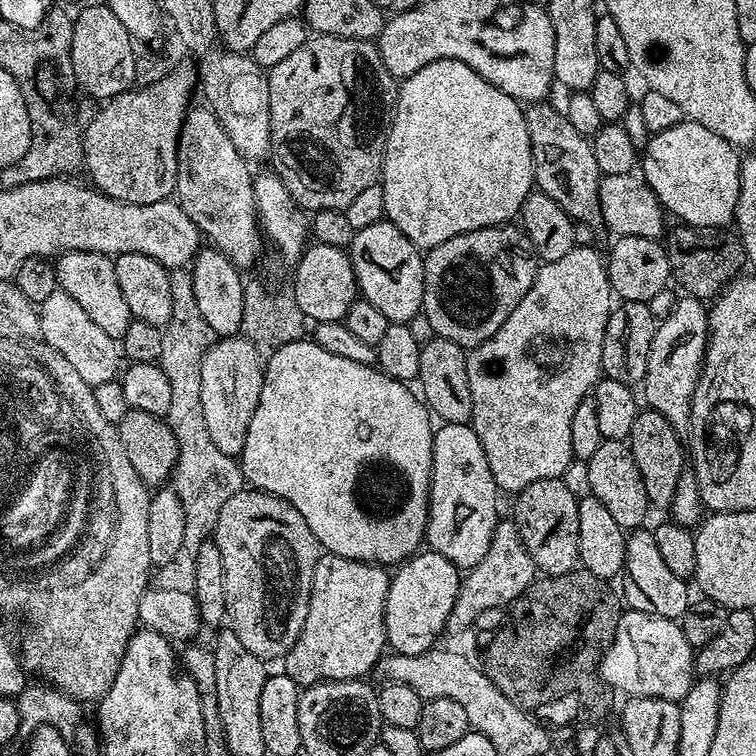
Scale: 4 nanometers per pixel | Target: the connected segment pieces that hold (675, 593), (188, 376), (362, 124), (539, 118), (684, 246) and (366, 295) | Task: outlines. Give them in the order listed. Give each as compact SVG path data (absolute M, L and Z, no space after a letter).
M632 530L626 536L626 554L624 555L624 570L622 573L622 581L624 580L624 596L622 592L622 600L629 609L634 611L642 611L650 615L658 615L662 618L672 621L679 621L680 617L688 611L690 607L690 599L688 600L688 584L682 577L678 577L673 571L666 566L665 559L659 553L657 542L651 531Z
M175 268L169 271L169 276L174 310L170 314L170 322L162 330L162 354L158 363L162 374L166 374L170 382L170 410L166 419L178 442L178 462L170 484L178 498L182 498L182 510L186 510L184 552L194 554L198 546L215 533L222 505L241 492L246 481L237 457L222 454L222 450L214 446L210 430L206 430L206 422L202 418L202 358L212 347L214 335L198 310L191 271Z
M316 34L305 40L302 46L298 46L298 50L286 54L286 58L278 62L278 66L271 68L268 72L268 85L270 86L270 130L272 131L271 167L286 186L286 190L290 190L290 194L300 203L300 207L309 213L318 210L344 211L346 206L350 206L350 202L354 202L355 196L361 190L366 190L366 186L377 183L381 179L388 128L392 124L392 112L396 109L397 77L392 76L390 70L386 70L380 52L373 41Z
M537 102L524 108L526 130L530 134L532 147L532 178L535 187L544 192L577 225L588 224L599 229L602 224L600 213L600 171L598 161L594 159L592 141L589 137L578 134L570 126L570 118L549 102Z
M685 223L676 227L680 228L674 229L673 232L671 229L666 236L671 279L675 283L677 280L687 295L701 302L711 302L731 280L741 275L743 268L740 267L745 267L746 264L744 248L739 239L731 231L728 233L728 230L692 228Z
M385 218L374 222L374 226L357 228L353 231L352 243L348 245L346 251L354 266L354 278L356 279L359 295L366 302L370 302L370 306L375 306L382 314L386 314L389 324L408 324L415 316L421 315L424 306L424 256L422 255L421 249L416 248L414 242L410 242L410 238L406 238L406 234L402 234L402 230L398 230L398 226L394 226Z

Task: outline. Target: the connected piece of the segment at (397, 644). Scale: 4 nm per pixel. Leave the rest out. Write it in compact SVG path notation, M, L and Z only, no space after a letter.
M420 550L391 573L384 611L384 638L398 655L422 655L437 647L436 639L445 635L450 610L454 610L462 579L461 569L441 552Z

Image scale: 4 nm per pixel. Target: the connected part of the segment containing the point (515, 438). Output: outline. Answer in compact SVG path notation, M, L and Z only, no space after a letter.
M574 247L570 254L557 260L545 260L536 269L536 277L526 290L522 302L510 310L510 318L498 326L498 330L486 342L467 353L466 374L470 378L470 402L472 403L472 429L478 434L478 442L482 442L482 450L486 454L486 466L490 466L490 474L494 478L497 489L501 493L511 492L517 494L531 483L540 482L542 479L563 477L564 471L574 464L572 447L570 446L570 425L574 414L578 411L578 402L589 399L590 393L595 389L596 383L602 379L602 342L606 334L608 319L614 307L614 293L608 281L608 265L605 257L595 252L595 247Z

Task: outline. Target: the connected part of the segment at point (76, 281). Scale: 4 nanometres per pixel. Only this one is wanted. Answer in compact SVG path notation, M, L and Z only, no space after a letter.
M66 252L55 261L56 283L59 291L70 294L82 310L101 330L106 330L110 338L119 341L126 334L126 326L133 320L126 297L118 287L118 274L114 274L113 257L97 252Z

